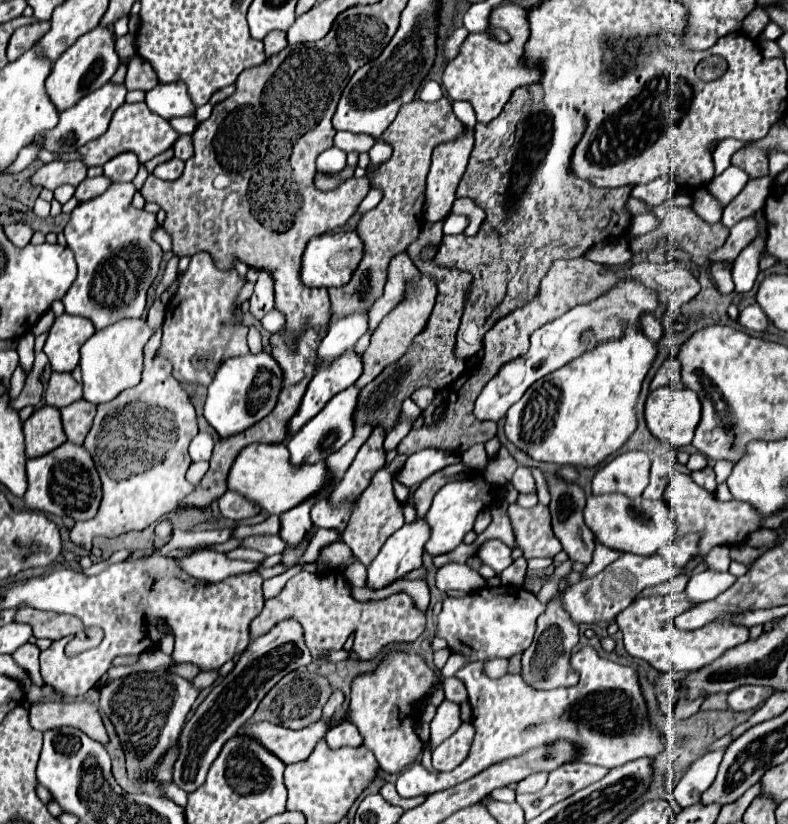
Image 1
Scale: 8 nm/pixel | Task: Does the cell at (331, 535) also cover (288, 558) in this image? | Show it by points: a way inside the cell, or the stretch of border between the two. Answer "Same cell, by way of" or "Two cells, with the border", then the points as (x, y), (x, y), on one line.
Two cells, with the border (294, 566), (294, 564), (304, 555), (304, 552), (310, 544), (310, 540)

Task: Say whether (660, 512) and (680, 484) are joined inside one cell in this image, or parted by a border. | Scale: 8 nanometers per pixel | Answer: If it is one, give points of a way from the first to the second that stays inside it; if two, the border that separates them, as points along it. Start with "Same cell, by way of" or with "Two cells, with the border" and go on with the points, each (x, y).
Two cells, with the border (665, 495), (670, 501), (670, 506), (673, 508), (677, 520), (677, 534), (674, 542)

